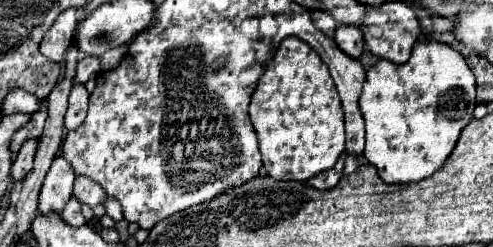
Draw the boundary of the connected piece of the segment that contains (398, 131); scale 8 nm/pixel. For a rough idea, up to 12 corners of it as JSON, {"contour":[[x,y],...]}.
{"contour":[[416,42],[366,70],[364,158],[432,176],[476,108],[464,56]]}

